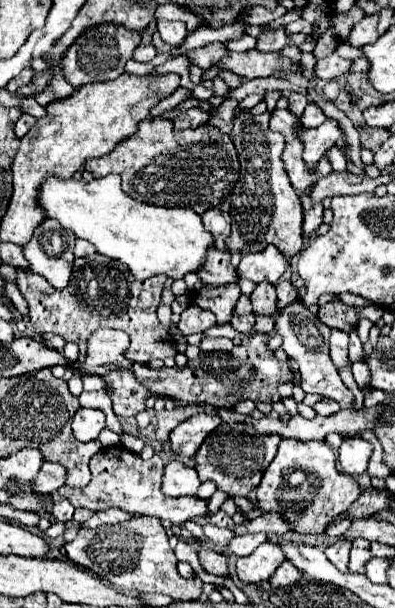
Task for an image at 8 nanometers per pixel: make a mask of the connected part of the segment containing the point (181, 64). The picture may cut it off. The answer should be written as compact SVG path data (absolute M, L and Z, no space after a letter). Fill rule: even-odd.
M175 57L175 59L169 59L169 61L165 61L163 65L155 67L153 73L155 73L155 75L177 73L177 75L181 75L181 87L193 87L193 83L191 83L191 79L189 79L189 67L191 67L191 63L189 63L187 59Z

